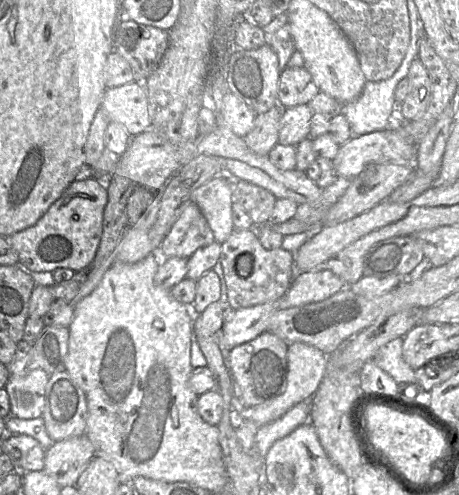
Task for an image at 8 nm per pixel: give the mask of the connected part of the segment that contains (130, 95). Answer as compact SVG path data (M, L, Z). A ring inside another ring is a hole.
M144 82L107 89L101 109L110 122L122 124L131 137L153 128L153 108Z

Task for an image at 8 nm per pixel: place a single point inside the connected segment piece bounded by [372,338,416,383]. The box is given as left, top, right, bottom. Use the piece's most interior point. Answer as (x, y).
(389, 358)

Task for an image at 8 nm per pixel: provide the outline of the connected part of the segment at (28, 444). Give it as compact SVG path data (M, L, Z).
M8 435L2 449L10 458L15 470L21 473L44 469L46 450L29 435Z

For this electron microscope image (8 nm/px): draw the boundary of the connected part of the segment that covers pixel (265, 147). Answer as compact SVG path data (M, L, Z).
M278 103L269 111L256 116L253 129L244 137L247 146L254 153L268 156L278 143L279 125L284 110Z

